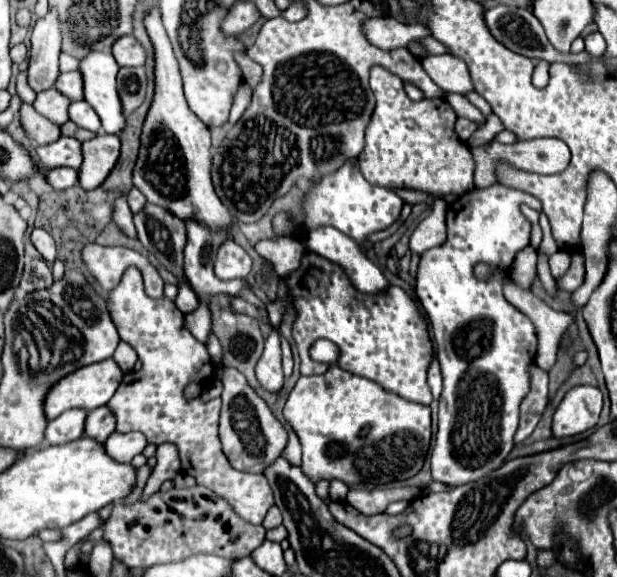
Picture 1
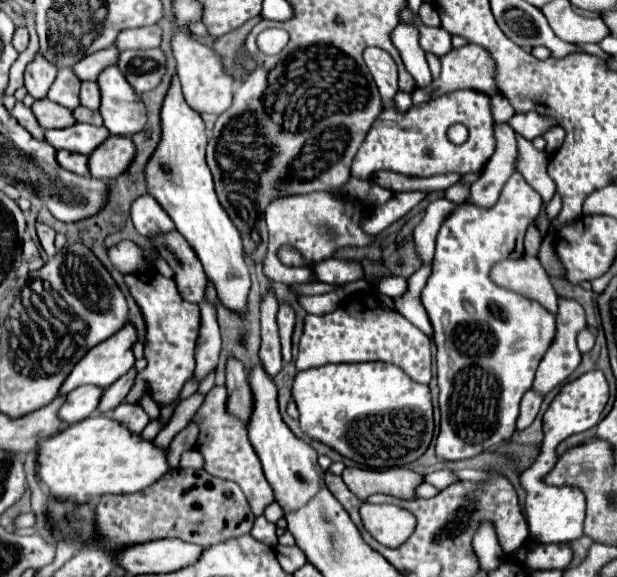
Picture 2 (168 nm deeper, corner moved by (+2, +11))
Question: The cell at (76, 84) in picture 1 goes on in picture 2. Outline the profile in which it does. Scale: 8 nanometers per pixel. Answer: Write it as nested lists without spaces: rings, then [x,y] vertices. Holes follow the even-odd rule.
[[[108,47],[104,51],[98,51],[98,53],[92,53],[84,59],[80,59],[72,67],[72,71],[76,73],[76,77],[80,77],[80,81],[94,81],[104,67],[116,63],[116,57],[118,57],[116,47]]]

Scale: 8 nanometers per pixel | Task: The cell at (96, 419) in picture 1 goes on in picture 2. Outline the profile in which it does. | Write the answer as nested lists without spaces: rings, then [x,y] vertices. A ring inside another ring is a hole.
[[[130,369],[124,377],[120,377],[120,381],[116,381],[116,385],[110,385],[102,397],[100,397],[100,403],[98,403],[98,413],[108,413],[108,411],[114,411],[116,405],[120,405],[124,401],[124,397],[128,395],[132,383],[134,383],[134,377],[136,377],[136,369]]]

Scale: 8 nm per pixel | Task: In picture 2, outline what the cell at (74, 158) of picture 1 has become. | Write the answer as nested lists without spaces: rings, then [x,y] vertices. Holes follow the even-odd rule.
[[[76,123],[66,129],[44,131],[46,143],[50,143],[56,151],[66,149],[66,151],[84,153],[84,155],[92,153],[92,149],[96,149],[96,145],[100,145],[104,141],[104,137],[108,137],[108,135],[110,135],[108,129],[94,127],[88,123]]]

